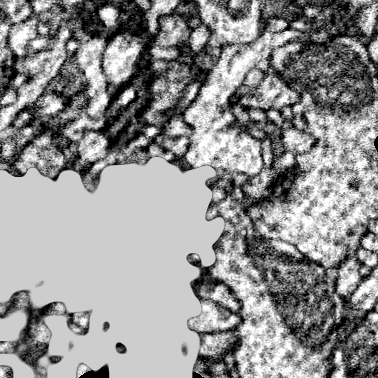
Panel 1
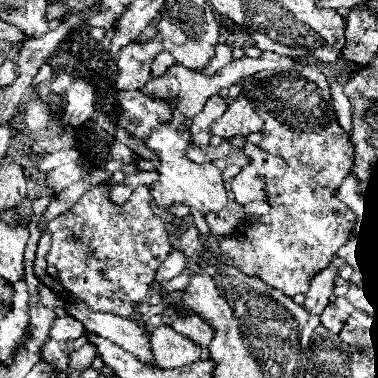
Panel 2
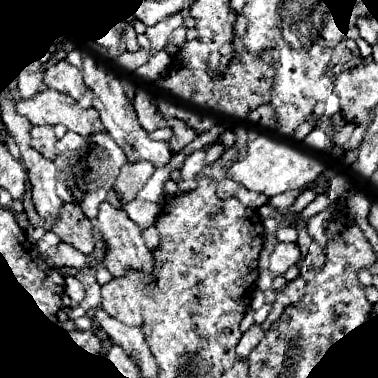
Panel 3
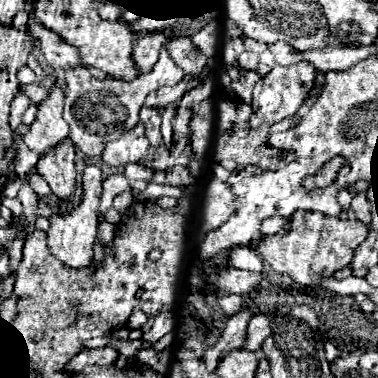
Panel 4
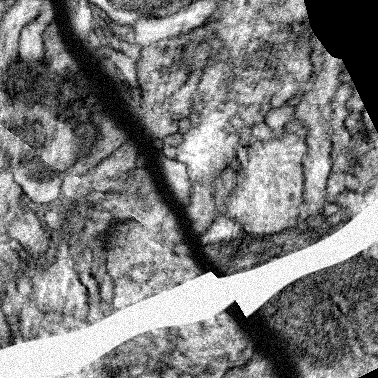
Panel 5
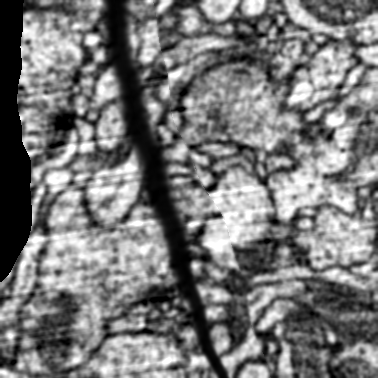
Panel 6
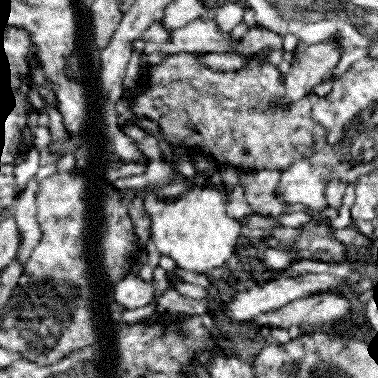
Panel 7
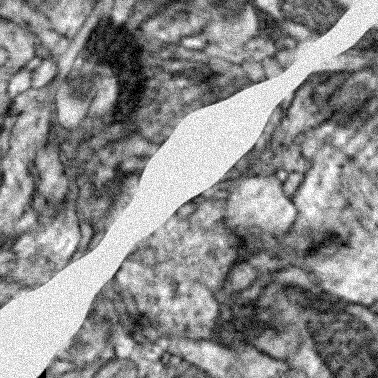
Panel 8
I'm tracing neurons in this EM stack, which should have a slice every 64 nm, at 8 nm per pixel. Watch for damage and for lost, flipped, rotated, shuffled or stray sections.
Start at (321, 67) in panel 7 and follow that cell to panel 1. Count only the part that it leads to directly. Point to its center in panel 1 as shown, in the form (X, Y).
(273, 94)

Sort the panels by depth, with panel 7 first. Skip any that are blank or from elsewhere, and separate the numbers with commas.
7, 3, 6, 4, 5, 8, 2, 1

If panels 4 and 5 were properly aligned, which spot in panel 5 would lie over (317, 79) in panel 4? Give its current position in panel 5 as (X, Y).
(198, 36)

